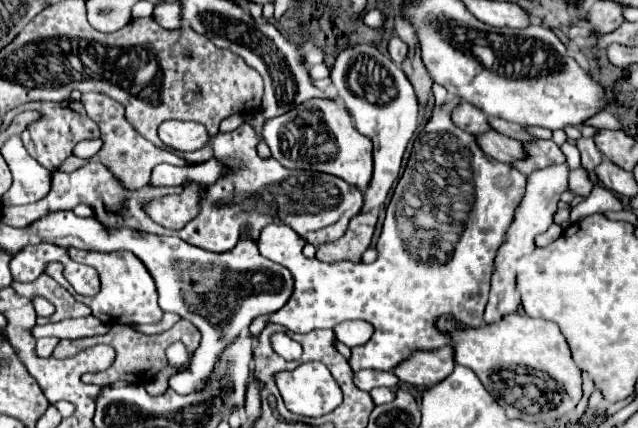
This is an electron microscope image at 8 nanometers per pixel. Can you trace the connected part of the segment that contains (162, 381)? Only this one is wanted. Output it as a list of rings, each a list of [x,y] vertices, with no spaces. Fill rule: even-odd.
[[[164,369],[164,371],[160,371],[152,381],[146,383],[146,391],[150,395],[160,395],[162,391],[168,389],[168,375],[174,375],[174,373],[178,373],[178,369]]]

